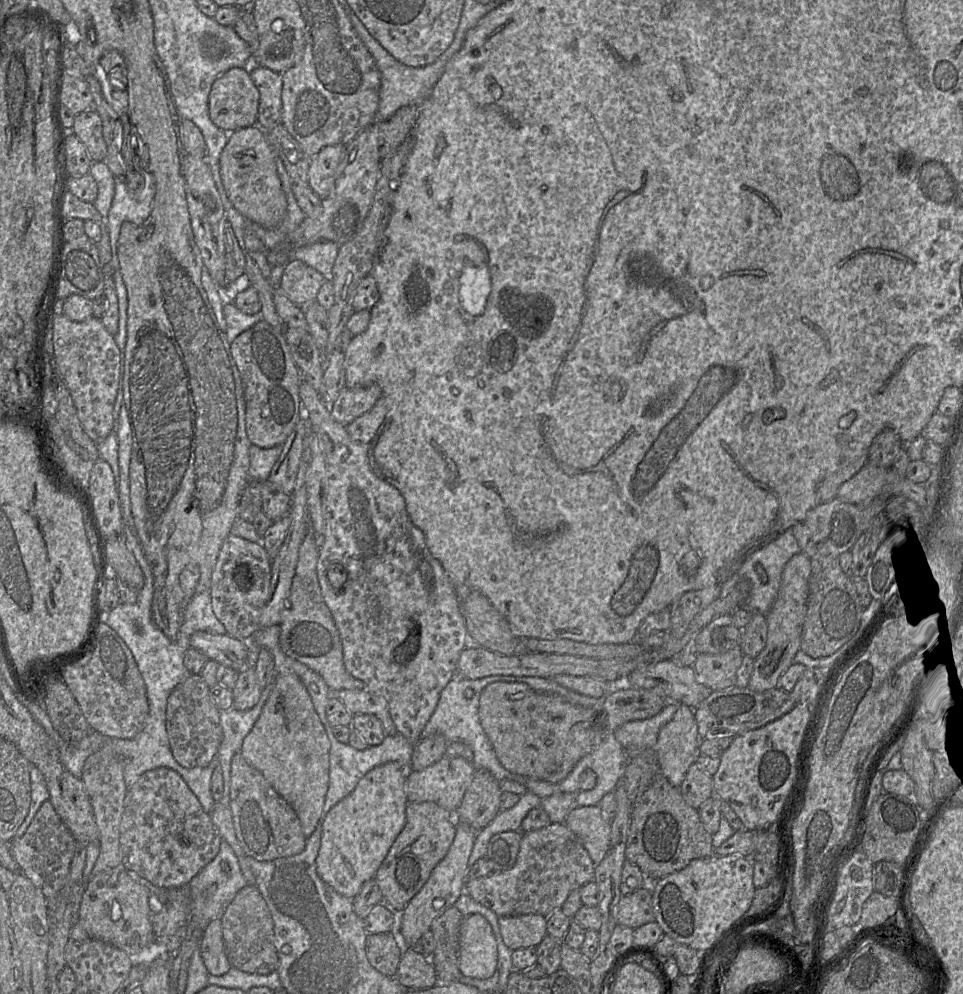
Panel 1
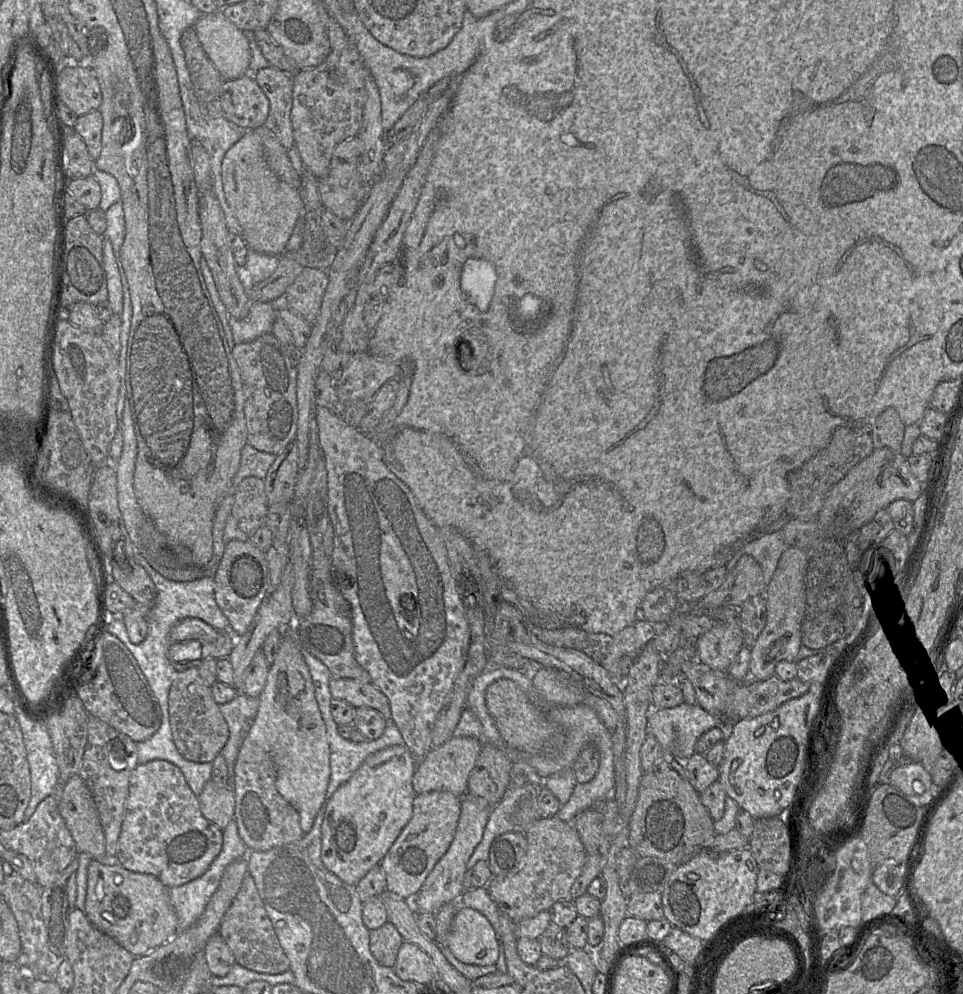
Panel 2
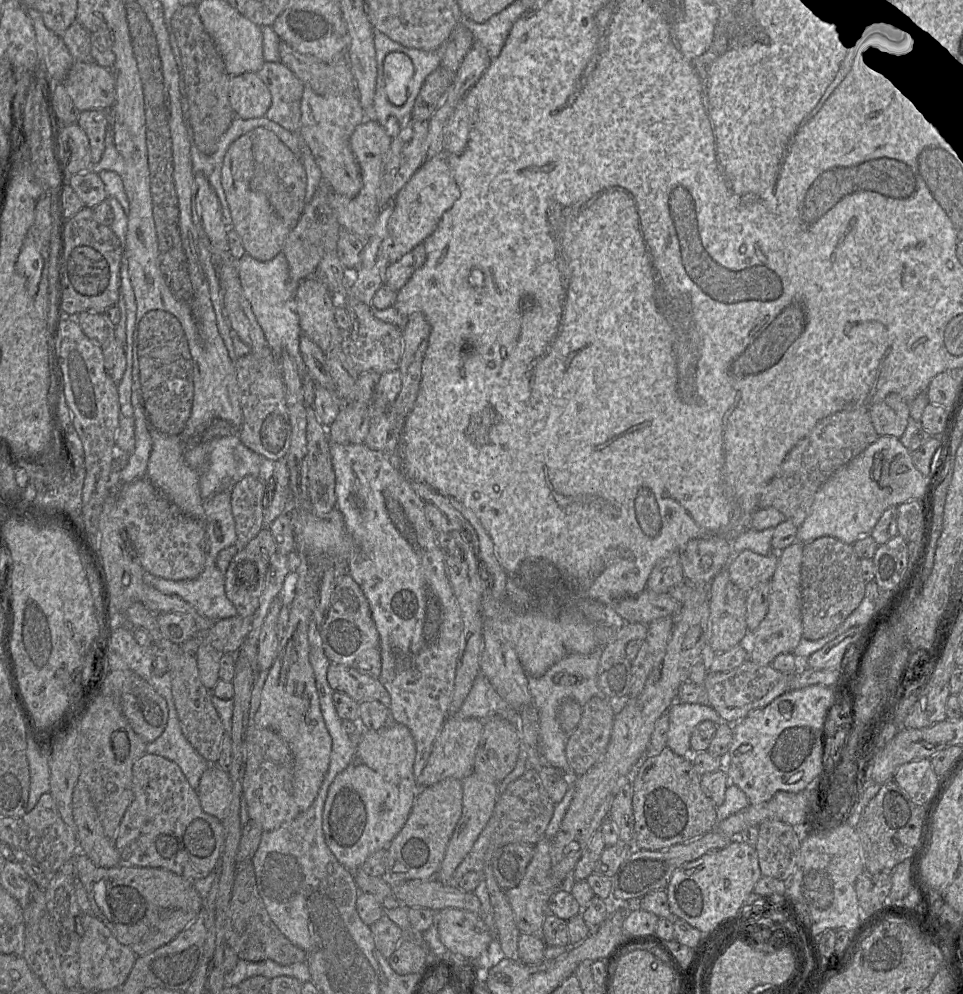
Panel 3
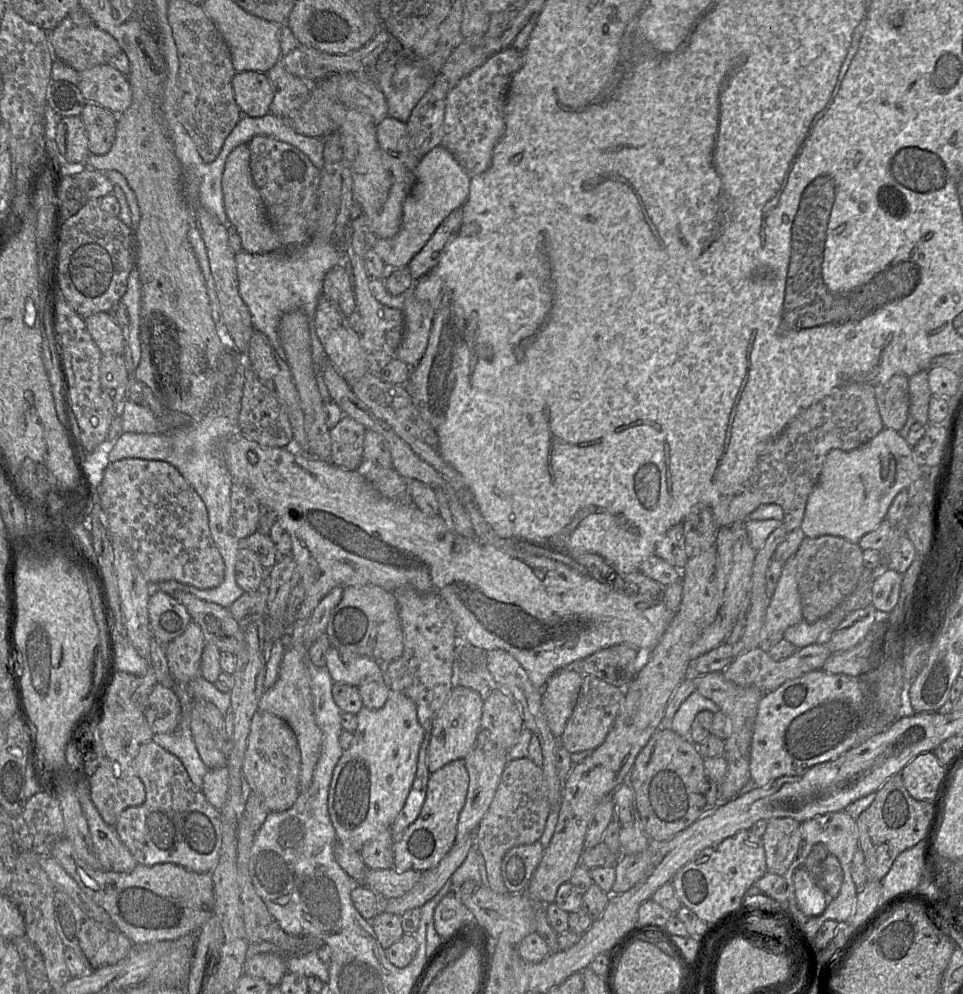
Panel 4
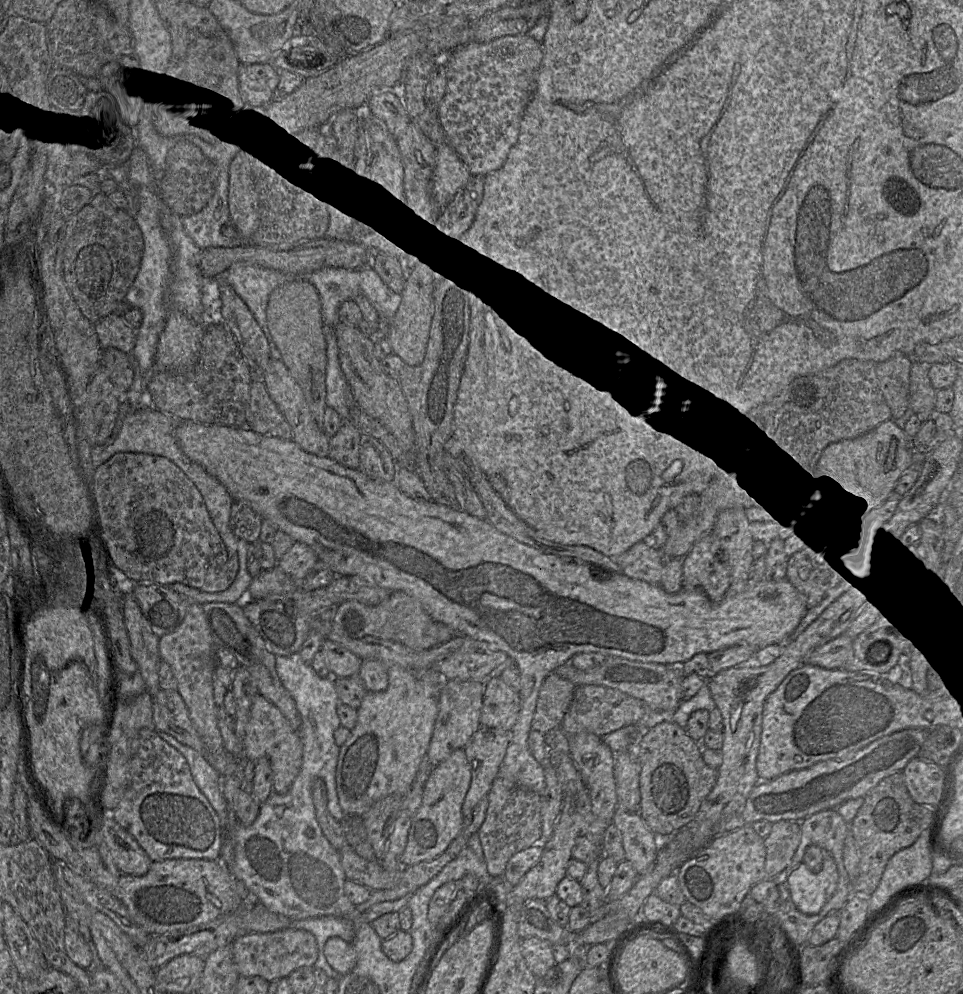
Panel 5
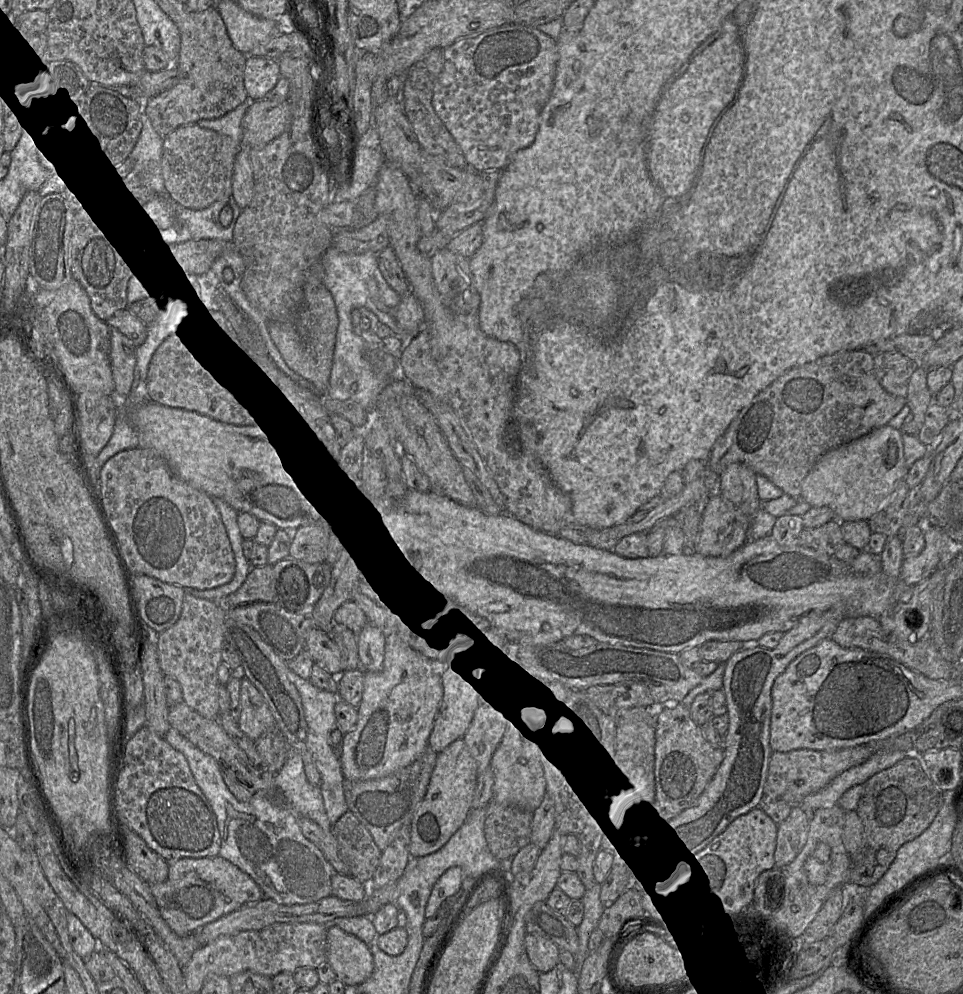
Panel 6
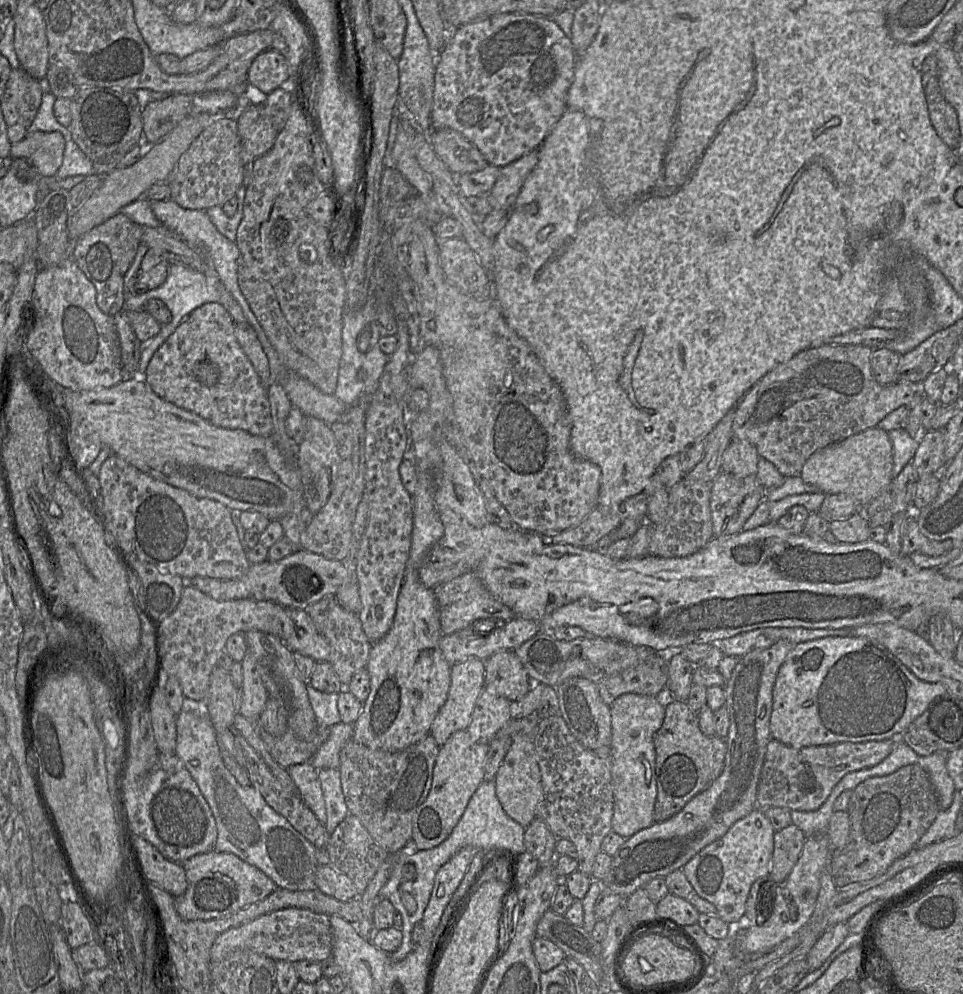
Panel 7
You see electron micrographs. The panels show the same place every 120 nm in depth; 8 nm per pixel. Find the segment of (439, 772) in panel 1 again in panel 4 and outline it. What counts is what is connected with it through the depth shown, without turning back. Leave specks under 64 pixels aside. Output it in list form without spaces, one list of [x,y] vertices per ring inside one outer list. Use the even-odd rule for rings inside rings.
[[[454,685],[434,720],[427,750],[427,766],[430,773],[439,770],[451,761],[464,759],[476,746],[482,721],[484,699],[485,697],[476,690]]]

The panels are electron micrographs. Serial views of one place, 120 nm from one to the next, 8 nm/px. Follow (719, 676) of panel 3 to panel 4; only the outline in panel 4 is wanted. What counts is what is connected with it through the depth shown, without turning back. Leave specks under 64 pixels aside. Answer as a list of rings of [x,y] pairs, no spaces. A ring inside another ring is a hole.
[[[812,644],[797,650],[792,656],[782,661],[774,661],[761,648],[755,648],[733,659],[723,671],[726,680],[743,687],[757,687],[764,694],[775,691],[787,680],[799,678],[806,673],[822,668],[831,655],[825,644]]]

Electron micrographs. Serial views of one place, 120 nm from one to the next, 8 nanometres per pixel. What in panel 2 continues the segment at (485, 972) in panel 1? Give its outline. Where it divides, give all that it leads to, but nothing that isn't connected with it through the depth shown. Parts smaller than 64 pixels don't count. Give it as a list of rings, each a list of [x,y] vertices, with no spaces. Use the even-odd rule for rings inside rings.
[[[469,907],[455,914],[447,947],[459,961],[470,965],[495,965],[499,956],[499,941],[489,920]]]

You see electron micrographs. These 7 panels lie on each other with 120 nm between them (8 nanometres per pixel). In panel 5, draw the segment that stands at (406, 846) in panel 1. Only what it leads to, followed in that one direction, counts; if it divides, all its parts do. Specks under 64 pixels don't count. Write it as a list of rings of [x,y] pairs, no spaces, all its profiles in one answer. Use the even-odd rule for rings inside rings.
[[[459,748],[431,771],[424,786],[422,804],[418,809],[408,834],[400,862],[408,867],[440,856],[460,833],[464,817],[462,805],[472,779],[471,765],[465,749]]]

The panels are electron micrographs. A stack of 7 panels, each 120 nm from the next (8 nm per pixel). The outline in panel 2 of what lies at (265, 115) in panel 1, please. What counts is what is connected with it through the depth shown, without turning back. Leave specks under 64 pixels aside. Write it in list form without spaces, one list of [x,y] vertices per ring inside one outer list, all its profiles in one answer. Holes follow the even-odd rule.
[[[269,66],[267,68],[259,69],[253,74],[253,78],[267,96],[270,103],[269,113],[264,126],[275,134],[286,149],[294,147],[295,142],[290,119],[293,103],[293,75],[279,70],[274,66]]]

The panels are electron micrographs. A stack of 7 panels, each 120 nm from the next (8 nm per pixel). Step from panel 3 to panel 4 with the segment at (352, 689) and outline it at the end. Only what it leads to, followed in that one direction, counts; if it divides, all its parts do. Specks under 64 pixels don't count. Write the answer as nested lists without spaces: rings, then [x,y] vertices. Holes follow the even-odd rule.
[[[329,646],[326,653],[326,668],[335,683],[357,686],[365,679],[383,680],[381,666],[371,658],[351,652],[343,652]]]

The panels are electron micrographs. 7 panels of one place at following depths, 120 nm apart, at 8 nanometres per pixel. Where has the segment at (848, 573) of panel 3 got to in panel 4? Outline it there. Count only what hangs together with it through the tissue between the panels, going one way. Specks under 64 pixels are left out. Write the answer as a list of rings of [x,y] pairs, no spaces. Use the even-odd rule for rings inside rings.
[[[832,536],[805,538],[795,554],[802,618],[815,623],[828,616],[856,588],[863,572],[863,554],[858,544]]]

